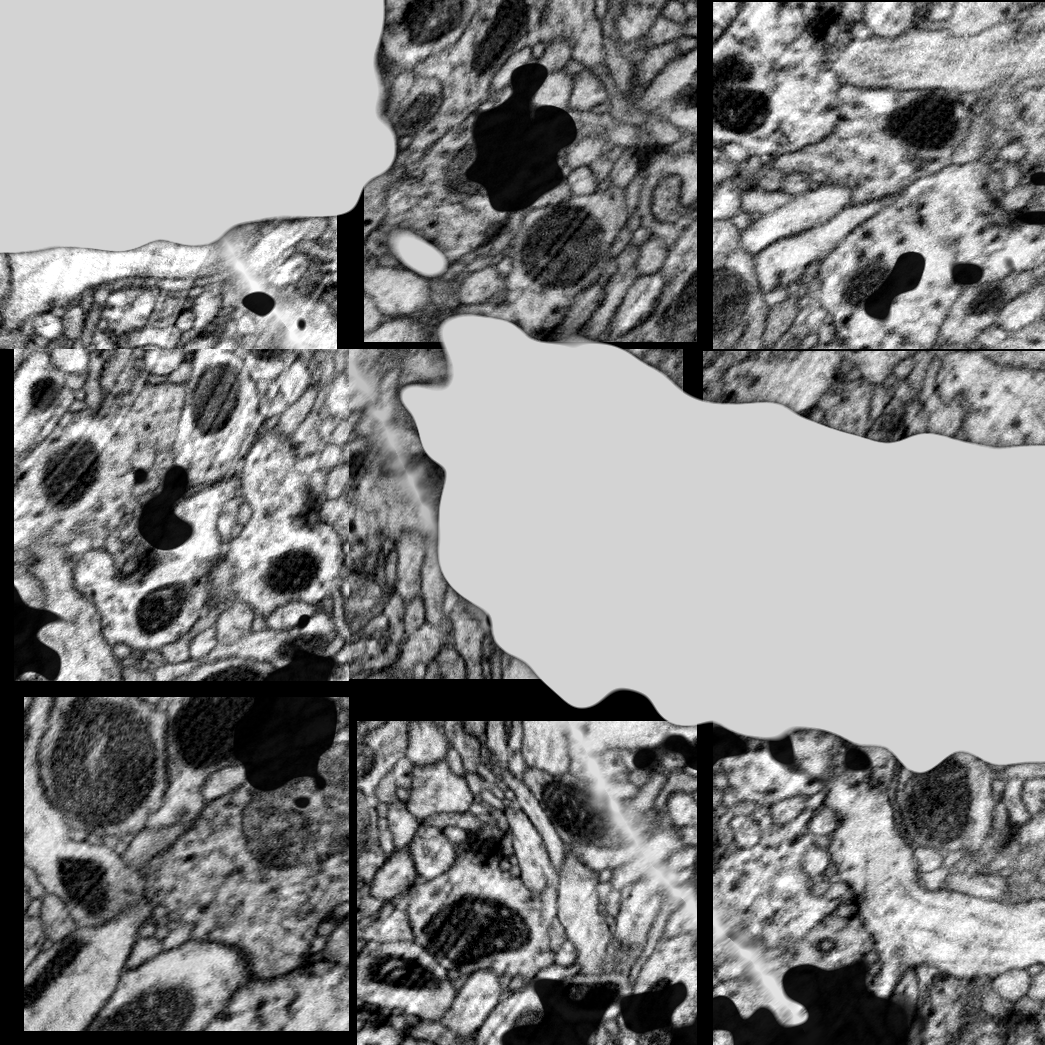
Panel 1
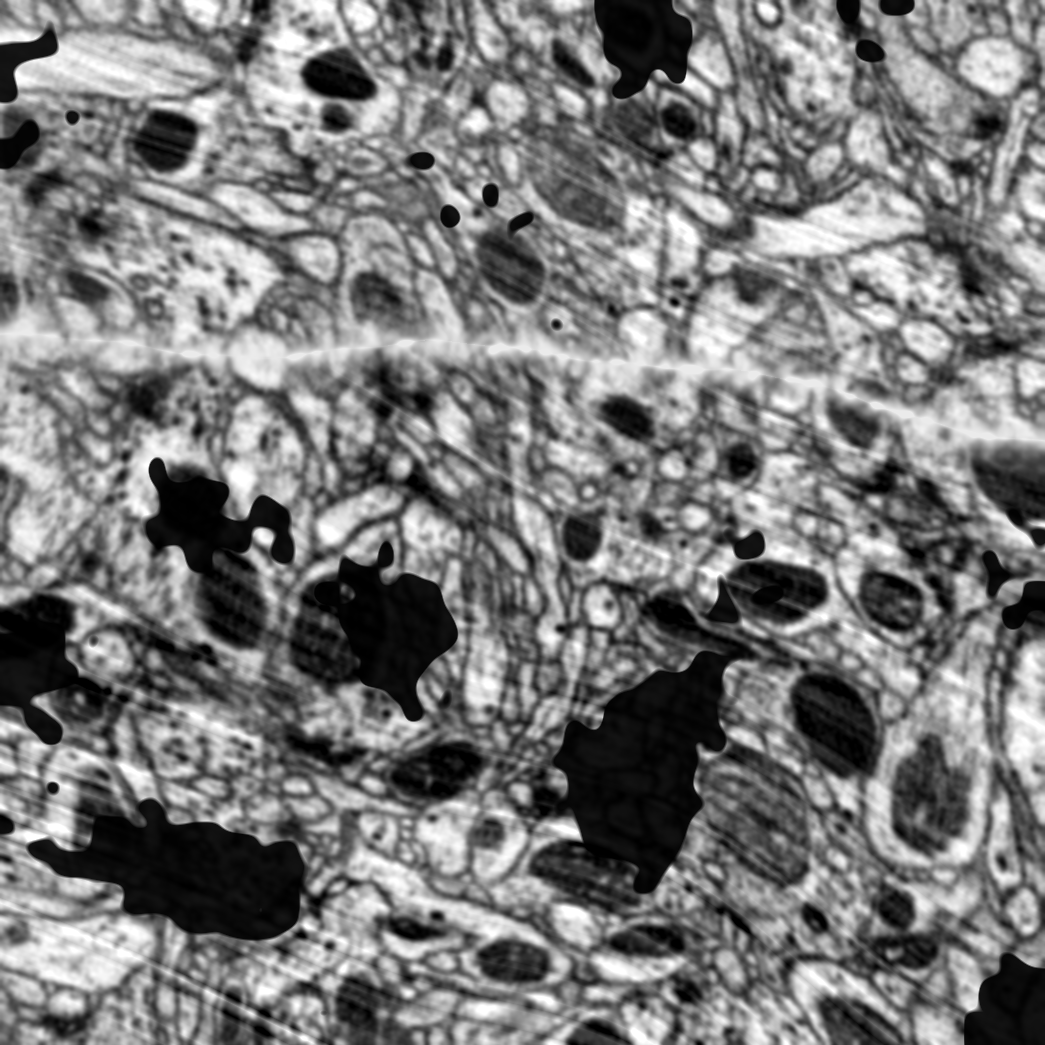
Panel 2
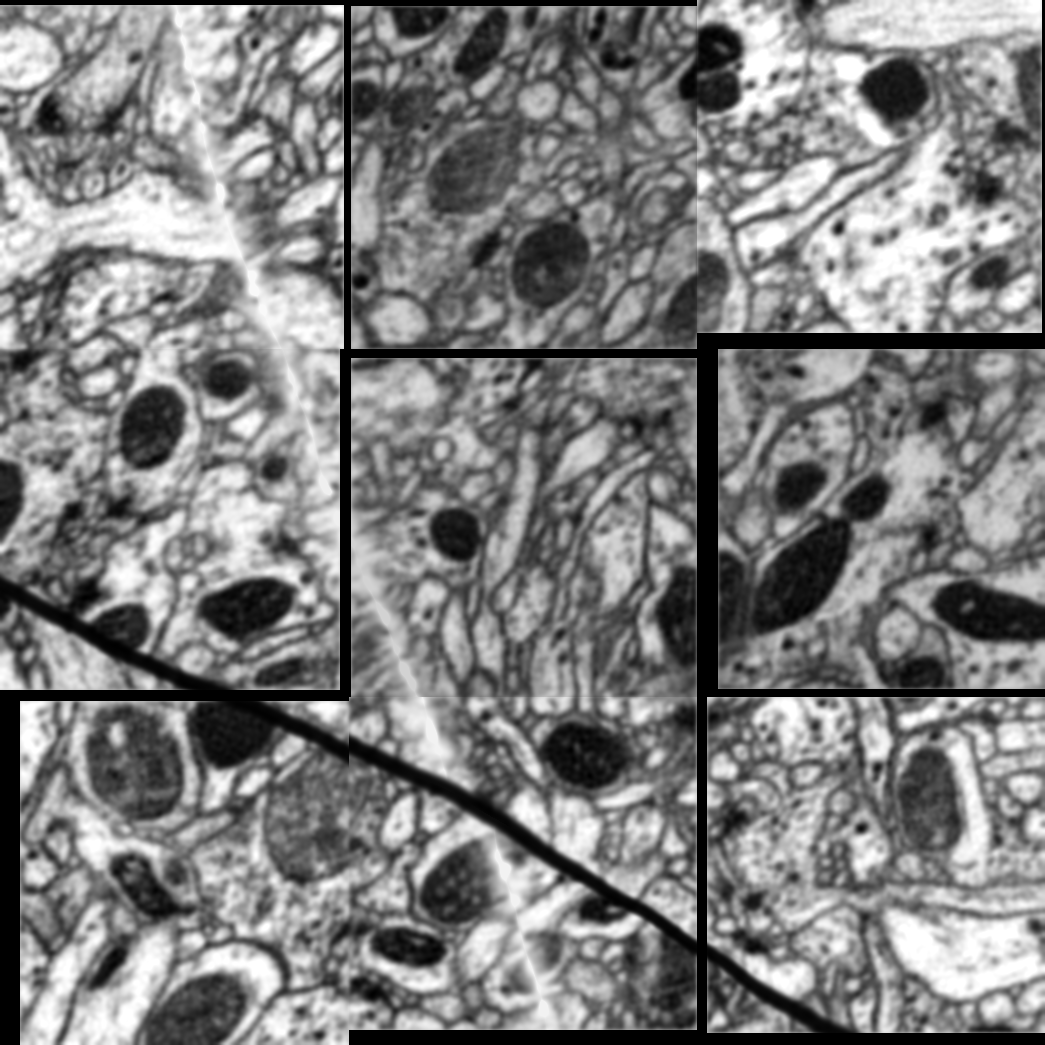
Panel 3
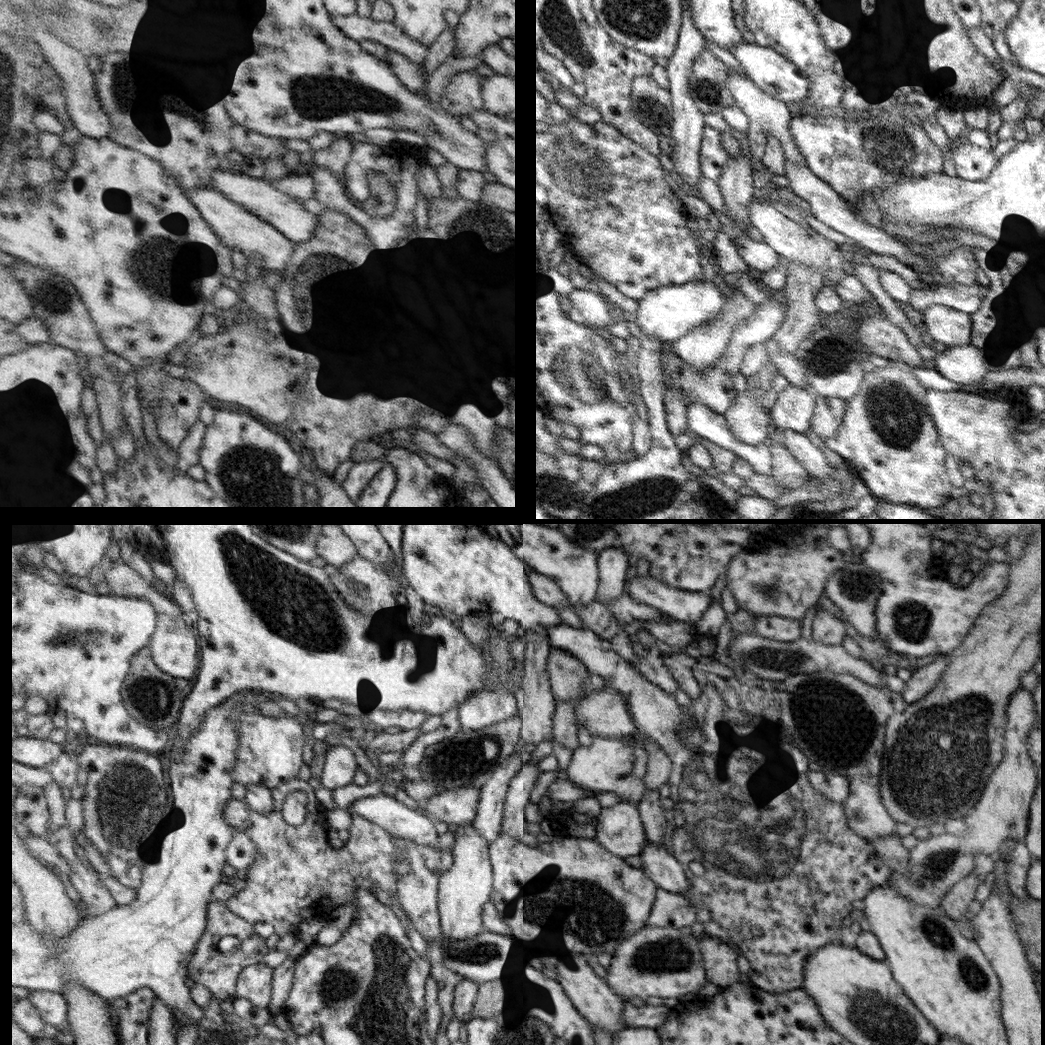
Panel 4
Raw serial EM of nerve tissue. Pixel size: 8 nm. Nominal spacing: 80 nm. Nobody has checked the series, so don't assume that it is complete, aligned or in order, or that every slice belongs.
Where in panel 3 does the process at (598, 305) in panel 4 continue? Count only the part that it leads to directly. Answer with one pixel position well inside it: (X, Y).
(486, 311)

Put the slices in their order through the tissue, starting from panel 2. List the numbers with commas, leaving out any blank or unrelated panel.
2, 3, 1, 4

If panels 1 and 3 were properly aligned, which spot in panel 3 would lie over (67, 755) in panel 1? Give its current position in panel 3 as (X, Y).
(95, 752)

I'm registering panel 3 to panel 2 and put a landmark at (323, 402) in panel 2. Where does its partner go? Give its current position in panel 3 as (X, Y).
(762, 403)

